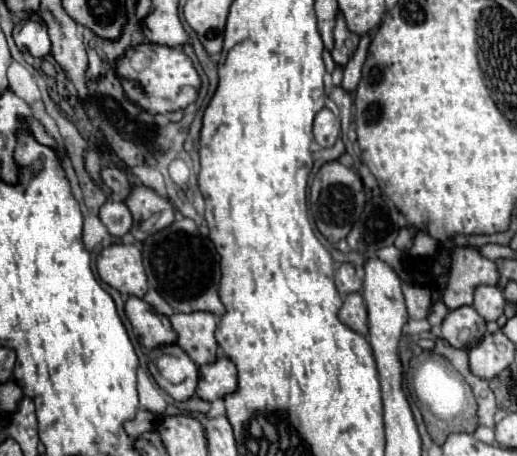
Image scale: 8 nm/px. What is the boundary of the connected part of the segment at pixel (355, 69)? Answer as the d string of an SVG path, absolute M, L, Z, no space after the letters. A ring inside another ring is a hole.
M366 34L360 38L357 51L355 55L351 57L351 61L345 65L345 73L343 73L343 89L347 91L355 91L357 83L359 83L359 77L361 77L361 67L365 63L371 38L370 35Z

